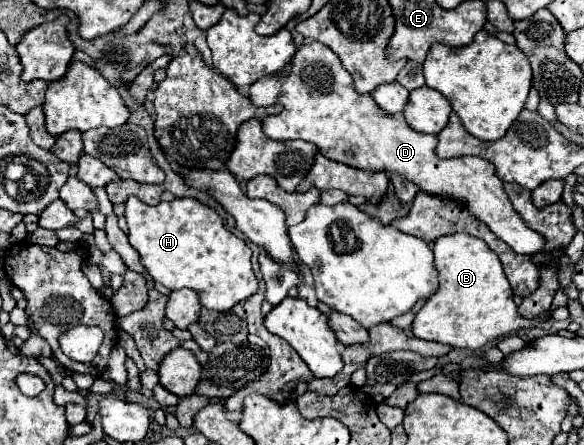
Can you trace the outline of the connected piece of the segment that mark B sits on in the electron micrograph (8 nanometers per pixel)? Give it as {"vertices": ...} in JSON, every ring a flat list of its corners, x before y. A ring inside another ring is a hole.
{"vertices":[[454,233,434,241,434,265,438,271,438,289,426,299,416,313,412,333,418,339,446,343,454,349,480,349,482,345,516,333,518,329,542,323,550,313,538,319,522,319,518,315,510,283,496,253,482,241,468,233]]}

